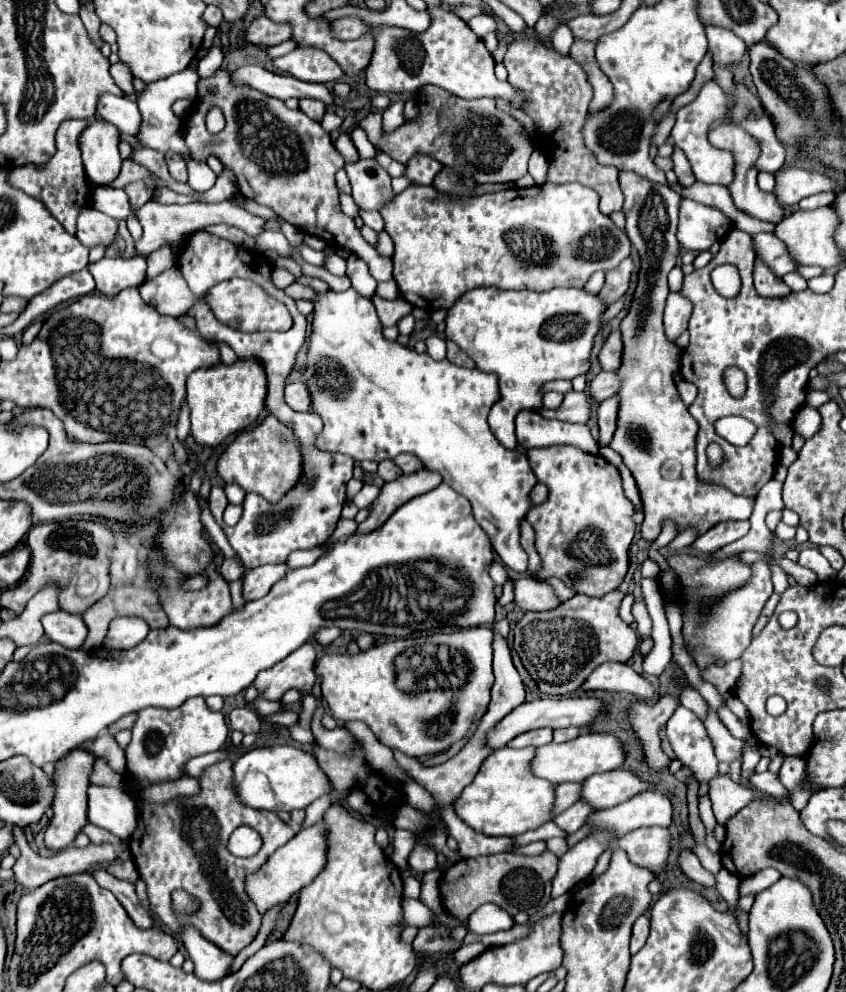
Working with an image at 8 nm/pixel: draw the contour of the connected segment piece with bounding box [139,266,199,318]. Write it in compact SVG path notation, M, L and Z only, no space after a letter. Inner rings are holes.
M171 266L157 278L143 282L139 286L139 294L157 312L173 316L173 318L187 314L193 308L195 300L199 300L187 288L187 282L183 280L179 266Z

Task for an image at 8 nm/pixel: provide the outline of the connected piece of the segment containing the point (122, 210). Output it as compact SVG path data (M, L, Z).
M97 186L93 190L93 206L101 210L103 214L111 218L127 218L131 212L129 198L123 190L119 188L101 188Z

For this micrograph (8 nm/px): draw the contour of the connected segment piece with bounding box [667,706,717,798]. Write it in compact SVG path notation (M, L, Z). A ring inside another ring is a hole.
M679 706L667 722L667 736L685 768L693 772L699 782L698 798L708 792L709 780L717 776L715 750L703 722L687 708Z

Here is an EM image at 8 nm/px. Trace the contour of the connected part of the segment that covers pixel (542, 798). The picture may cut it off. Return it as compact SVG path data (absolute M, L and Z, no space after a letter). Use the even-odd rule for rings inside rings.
M509 746L495 750L485 762L475 780L463 790L455 802L459 818L463 818L473 830L487 836L517 836L527 830L537 830L551 820L555 804L555 788L549 780L537 778L531 772L535 748L513 750Z

